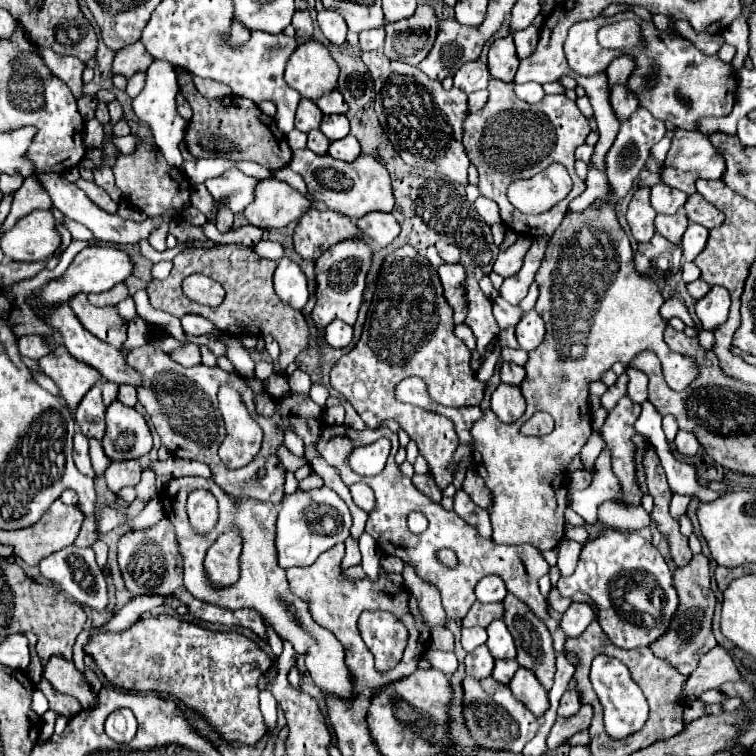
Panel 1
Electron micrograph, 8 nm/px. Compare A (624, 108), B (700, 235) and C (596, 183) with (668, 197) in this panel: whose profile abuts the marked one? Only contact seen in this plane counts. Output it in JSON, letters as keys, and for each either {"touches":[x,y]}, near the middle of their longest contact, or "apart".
{"A":"apart","B":"apart","C":"apart"}

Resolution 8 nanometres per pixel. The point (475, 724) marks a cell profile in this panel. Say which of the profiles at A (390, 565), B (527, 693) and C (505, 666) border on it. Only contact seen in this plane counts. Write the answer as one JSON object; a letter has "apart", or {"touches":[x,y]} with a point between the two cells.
{"A":"apart","B":{"touches":[521,702]},"C":{"touches":[498,681]}}

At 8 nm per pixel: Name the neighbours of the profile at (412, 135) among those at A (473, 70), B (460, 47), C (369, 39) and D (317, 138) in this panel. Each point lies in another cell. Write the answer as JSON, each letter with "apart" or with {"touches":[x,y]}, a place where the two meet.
{"A":{"touches":[460,89]},"B":{"touches":[427,75]},"C":{"touches":[370,50]},"D":"apart"}

